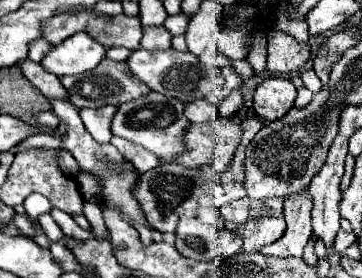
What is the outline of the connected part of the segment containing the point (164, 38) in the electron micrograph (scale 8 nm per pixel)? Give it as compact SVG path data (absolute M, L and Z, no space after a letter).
M147 26L143 28L141 48L157 50L157 48L171 48L171 34L165 26Z

